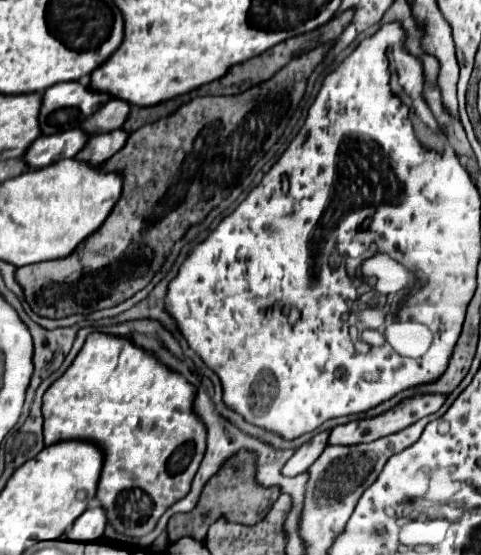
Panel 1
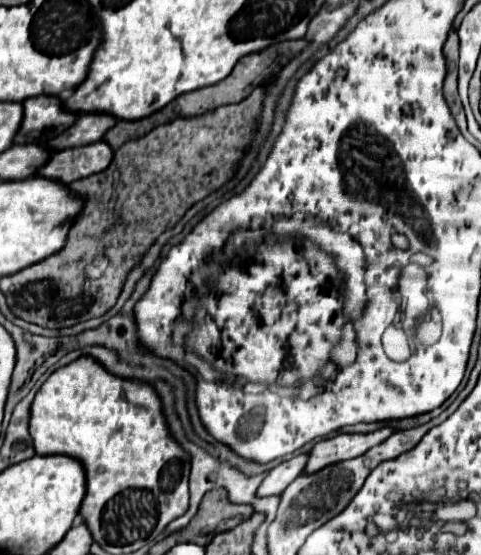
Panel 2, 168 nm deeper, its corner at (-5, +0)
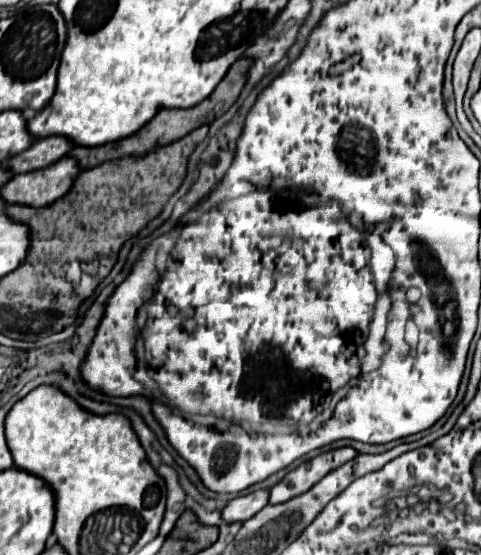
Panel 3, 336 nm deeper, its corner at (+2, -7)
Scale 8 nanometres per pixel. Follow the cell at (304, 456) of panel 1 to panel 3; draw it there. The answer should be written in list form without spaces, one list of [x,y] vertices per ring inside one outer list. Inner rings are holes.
[[[256,490],[256,492],[250,492],[246,496],[238,496],[238,498],[230,500],[222,508],[222,518],[228,524],[240,522],[240,520],[246,522],[256,512],[260,512],[266,504],[268,504],[268,490]]]

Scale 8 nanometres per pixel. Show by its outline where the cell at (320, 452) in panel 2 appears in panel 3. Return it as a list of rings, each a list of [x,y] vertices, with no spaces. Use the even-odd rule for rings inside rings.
[[[338,448],[338,450],[330,450],[330,452],[320,454],[320,456],[312,458],[310,462],[300,464],[298,468],[288,472],[276,486],[270,488],[268,504],[282,504],[282,502],[286,502],[286,500],[290,500],[290,498],[294,498],[298,494],[308,492],[328,472],[332,472],[334,468],[338,468],[344,462],[352,460],[354,456],[358,456],[356,450]]]

